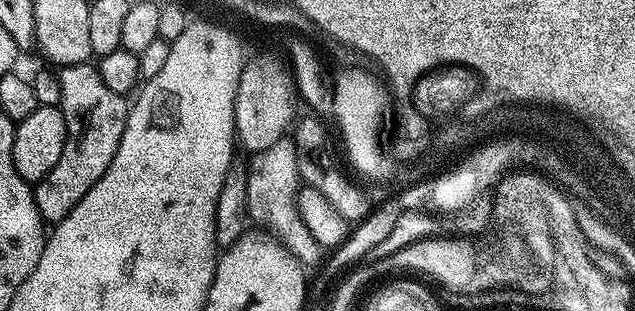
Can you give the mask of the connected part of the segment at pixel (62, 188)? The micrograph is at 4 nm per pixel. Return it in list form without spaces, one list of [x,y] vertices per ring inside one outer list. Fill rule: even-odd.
[[[85,63],[68,65],[60,68],[57,76],[61,91],[58,106],[65,115],[67,138],[61,159],[57,159],[57,167],[53,167],[53,171],[49,171],[49,175],[42,177],[34,186],[37,211],[47,223],[65,219],[65,215],[69,215],[69,211],[85,199],[89,187],[105,175],[109,163],[113,163],[113,155],[117,155],[121,135],[125,135],[129,108],[124,94],[105,87],[105,79],[101,79],[98,68]]]

